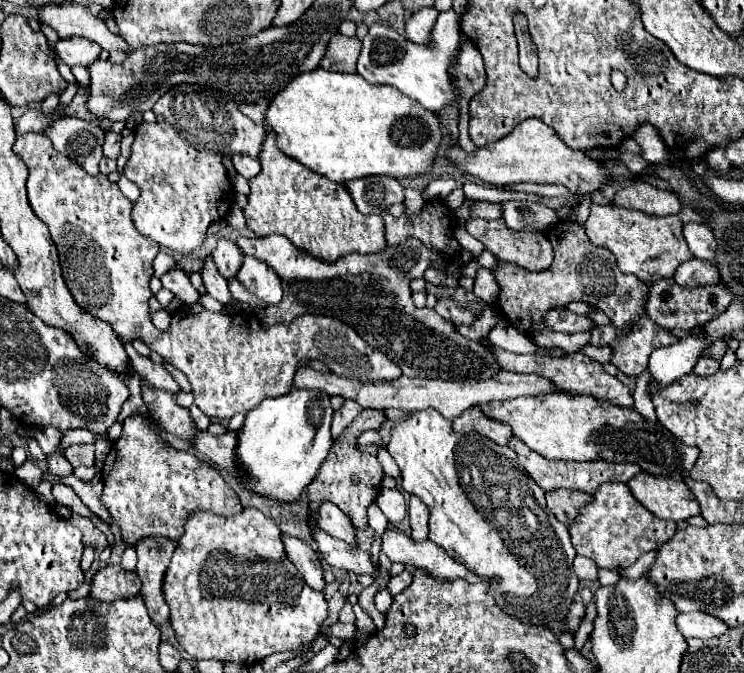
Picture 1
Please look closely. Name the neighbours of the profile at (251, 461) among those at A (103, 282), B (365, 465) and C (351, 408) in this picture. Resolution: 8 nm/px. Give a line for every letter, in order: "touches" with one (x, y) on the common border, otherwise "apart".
A: touches (267, 398)
B: touches (322, 463)
C: touches (330, 424)

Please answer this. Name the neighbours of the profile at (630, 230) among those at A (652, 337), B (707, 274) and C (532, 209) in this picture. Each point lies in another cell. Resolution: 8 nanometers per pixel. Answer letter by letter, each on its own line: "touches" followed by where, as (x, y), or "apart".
A: touches (614, 258)
B: touches (680, 265)
C: apart

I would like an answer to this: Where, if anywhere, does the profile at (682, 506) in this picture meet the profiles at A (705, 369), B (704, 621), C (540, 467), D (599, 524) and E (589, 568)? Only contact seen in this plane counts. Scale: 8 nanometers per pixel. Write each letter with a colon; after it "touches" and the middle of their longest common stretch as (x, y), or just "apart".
A: apart
B: apart
C: touches (633, 475)
D: touches (645, 507)
E: apart

